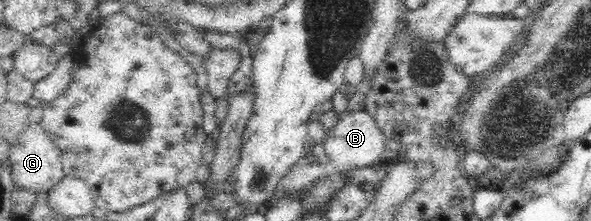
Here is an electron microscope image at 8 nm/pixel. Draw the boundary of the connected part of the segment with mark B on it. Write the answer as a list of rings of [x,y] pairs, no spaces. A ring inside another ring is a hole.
[[[361,110],[355,113],[347,111],[340,113],[337,125],[324,134],[322,144],[332,170],[343,174],[352,169],[370,167],[373,163],[378,163],[386,149],[385,140],[385,134],[381,131],[381,127],[377,126],[377,122],[367,111]]]

